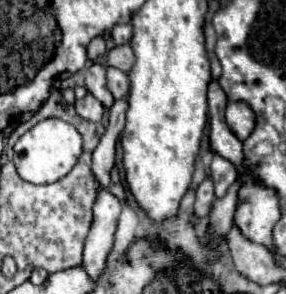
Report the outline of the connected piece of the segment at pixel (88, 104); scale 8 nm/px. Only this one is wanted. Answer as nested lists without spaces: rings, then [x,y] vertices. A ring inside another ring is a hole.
[[[86,93],[86,97],[82,97],[82,99],[76,99],[74,107],[76,107],[76,113],[88,121],[100,121],[102,113],[104,113],[102,103],[92,93]]]

